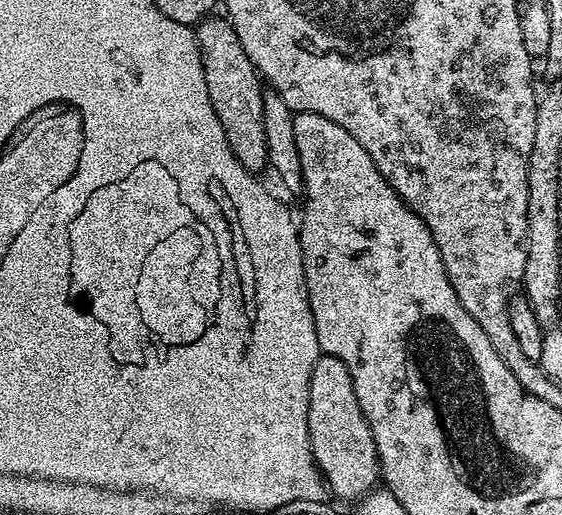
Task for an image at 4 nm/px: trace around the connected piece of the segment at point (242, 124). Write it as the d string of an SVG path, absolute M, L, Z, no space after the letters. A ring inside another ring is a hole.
M206 17L195 30L197 45L201 47L201 61L205 63L207 96L211 96L211 108L215 108L219 124L223 124L235 160L243 164L248 174L257 176L269 165L266 129L263 128L263 79L251 64L247 52L243 52L243 44L233 31L232 22L217 17Z

